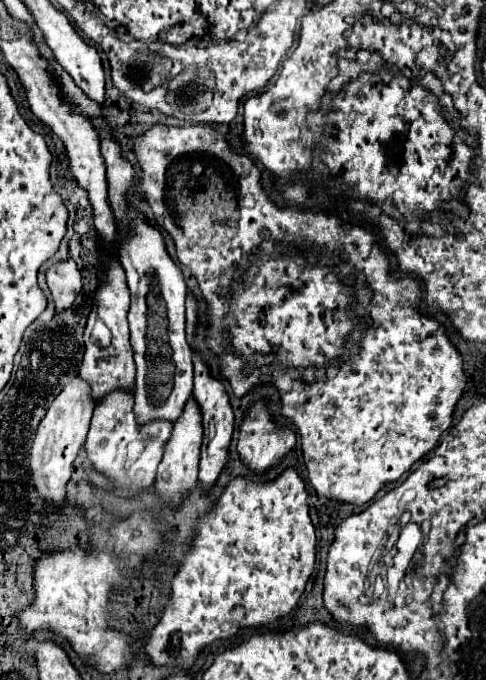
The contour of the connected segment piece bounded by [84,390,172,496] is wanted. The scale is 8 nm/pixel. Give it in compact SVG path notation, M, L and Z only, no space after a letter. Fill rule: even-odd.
M114 390L110 394L106 394L96 404L90 432L88 432L88 438L84 444L90 462L98 470L102 470L106 476L112 478L112 482L114 482L112 486L118 496L136 494L154 482L156 468L162 460L164 444L168 442L170 432L172 432L172 422L166 422L166 420L152 420L146 424L138 424L132 408L134 408L134 392L132 390ZM130 442L144 444L144 450L132 462L128 458L128 444Z

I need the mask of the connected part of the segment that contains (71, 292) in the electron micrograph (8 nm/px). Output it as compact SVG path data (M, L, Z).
M70 258L62 264L54 264L46 272L46 282L56 304L56 314L70 310L82 290L82 278L76 268L76 262Z

